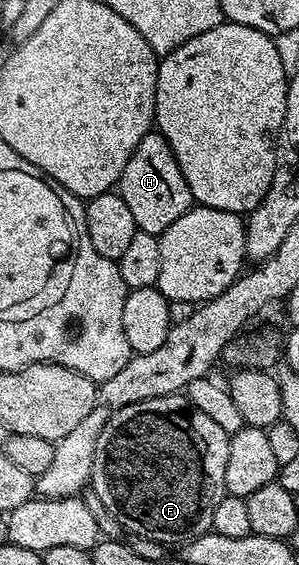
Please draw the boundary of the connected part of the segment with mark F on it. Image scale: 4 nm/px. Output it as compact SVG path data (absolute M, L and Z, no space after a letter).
M182 394L161 396L160 398L152 398L144 402L136 402L132 406L124 406L104 426L104 430L96 442L92 488L100 496L107 509L122 523L125 531L130 536L152 538L153 540L159 540L161 544L167 546L173 546L174 543L177 545L179 542L187 540L195 540L200 534L211 531L212 514L216 514L216 506L220 506L222 499L228 495L226 483L224 482L224 470L228 470L230 437L231 433L220 430L220 426L216 422L212 422L212 418L208 418L208 414L204 414L201 410L196 410L196 406L192 406L190 401Z

